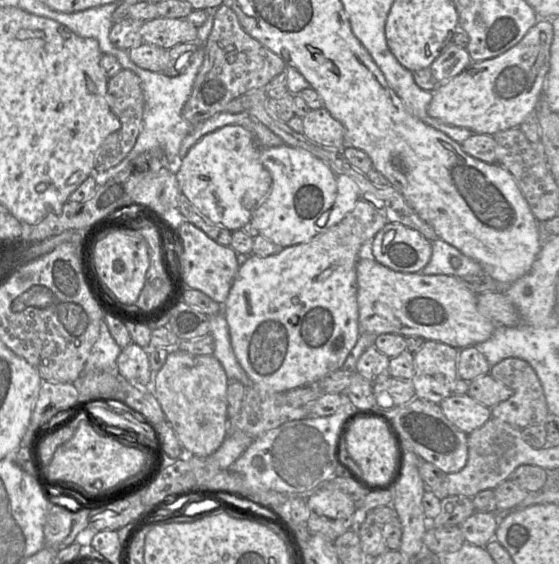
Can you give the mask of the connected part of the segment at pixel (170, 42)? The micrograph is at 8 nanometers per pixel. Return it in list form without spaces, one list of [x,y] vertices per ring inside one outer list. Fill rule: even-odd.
[[[155,18],[143,22],[141,35],[144,43],[166,49],[198,39],[197,27],[186,18]]]

